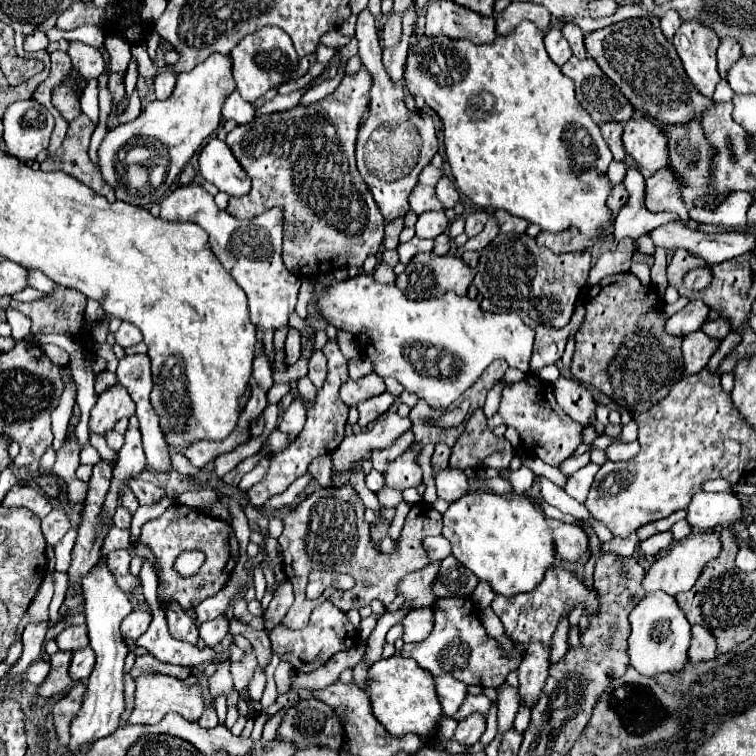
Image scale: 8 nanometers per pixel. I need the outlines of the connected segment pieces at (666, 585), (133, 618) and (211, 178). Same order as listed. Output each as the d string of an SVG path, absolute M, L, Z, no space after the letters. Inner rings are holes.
M705 532L705 534L693 534L693 536L687 536L687 540L681 540L677 542L671 552L663 558L659 558L647 572L645 580L643 580L643 588L653 594L657 590L669 594L669 596L675 596L679 592L685 592L685 590L691 590L691 586L695 584L699 572L705 568L705 564L709 560L713 560L721 550L721 542L719 542L719 534L717 532Z
M133 610L123 622L121 622L121 636L127 640L139 638L151 624L151 614L145 610Z
M211 138L201 150L199 172L207 182L215 184L221 192L227 192L229 196L243 196L249 192L251 182L245 170L239 166L229 146L219 138Z

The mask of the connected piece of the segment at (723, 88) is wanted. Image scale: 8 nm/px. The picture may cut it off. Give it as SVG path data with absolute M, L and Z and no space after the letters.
M719 82L717 88L715 88L713 100L715 100L715 102L719 102L719 100L721 100L721 102L731 102L733 96L735 96L735 94L733 94L733 90L729 88L729 84L727 84L727 82Z

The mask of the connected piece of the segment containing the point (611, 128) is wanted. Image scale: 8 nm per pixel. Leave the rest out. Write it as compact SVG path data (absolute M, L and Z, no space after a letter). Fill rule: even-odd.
M619 122L601 124L601 134L607 140L615 160L623 160L625 158L625 148L623 148L623 142L621 142L621 130L623 130L623 126Z

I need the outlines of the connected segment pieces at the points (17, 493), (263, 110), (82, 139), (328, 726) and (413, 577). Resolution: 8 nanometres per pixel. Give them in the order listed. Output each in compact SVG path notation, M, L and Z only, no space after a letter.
M15 484L7 492L7 496L3 498L3 506L7 506L7 508L25 506L25 508L33 510L39 518L45 518L53 510L51 500L45 498L45 494L41 494L41 490L37 490L33 486L19 486L19 484Z
M305 86L303 90L291 92L291 94L287 94L287 96L277 94L273 100L265 102L265 106L261 106L261 108L257 110L257 114L271 114L271 112L283 112L283 110L291 110L291 108L295 108L295 106L299 104L299 98L303 96L303 92L305 92L307 88L309 88L309 86Z
M85 114L75 118L69 124L67 136L59 146L57 154L41 162L41 170L63 170L73 178L77 178L79 182L93 188L97 194L105 196L109 202L113 202L115 190L109 188L107 182L103 182L101 170L89 160L89 154L87 154L93 130L95 130L95 124Z
M299 700L287 708L277 738L291 740L299 748L325 746L339 750L343 742L341 714L321 700Z
M431 562L423 570L411 572L403 578L397 592L405 596L405 604L413 602L413 608L417 608L417 606L431 606L435 602L431 594L431 584L437 576L437 570L439 570L439 564Z

